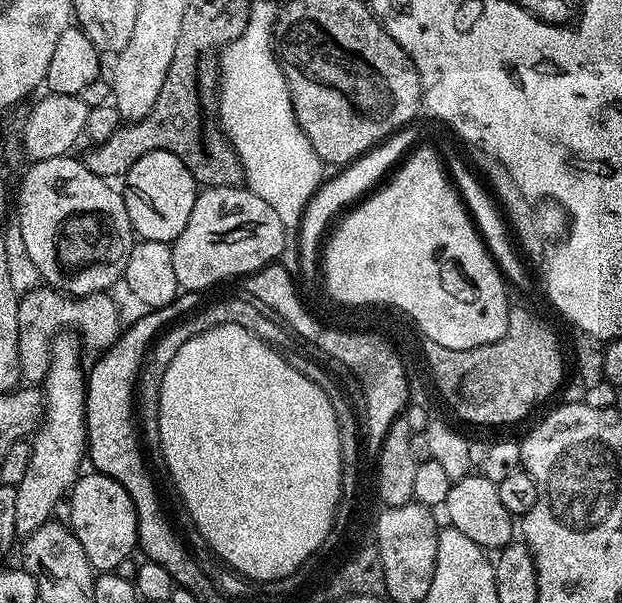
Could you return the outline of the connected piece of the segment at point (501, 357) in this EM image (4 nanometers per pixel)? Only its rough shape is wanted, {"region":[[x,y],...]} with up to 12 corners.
{"region":[[527,310],[468,350],[433,348],[439,394],[505,428],[563,382],[563,354]]}

